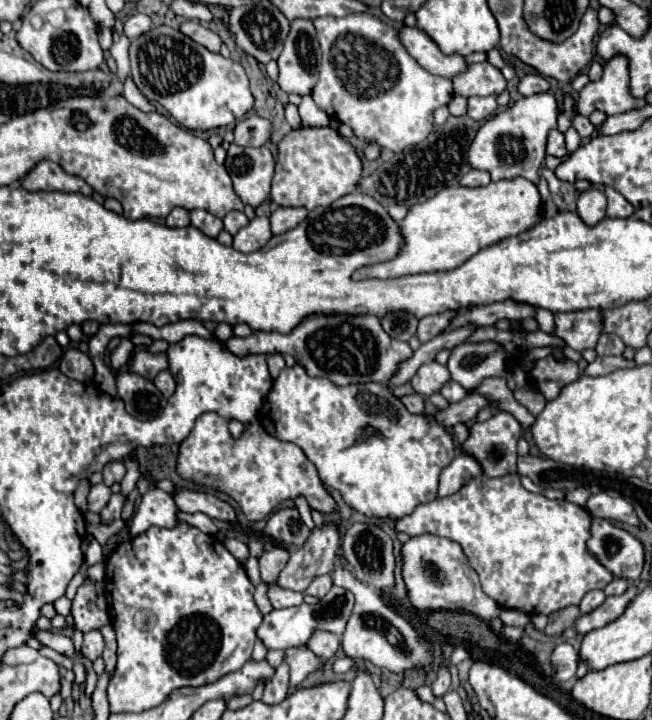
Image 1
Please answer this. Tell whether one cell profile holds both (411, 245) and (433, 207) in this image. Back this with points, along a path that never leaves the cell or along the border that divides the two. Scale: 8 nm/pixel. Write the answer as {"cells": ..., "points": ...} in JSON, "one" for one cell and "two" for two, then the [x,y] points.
{"cells":"one","points":[[420,223]]}

